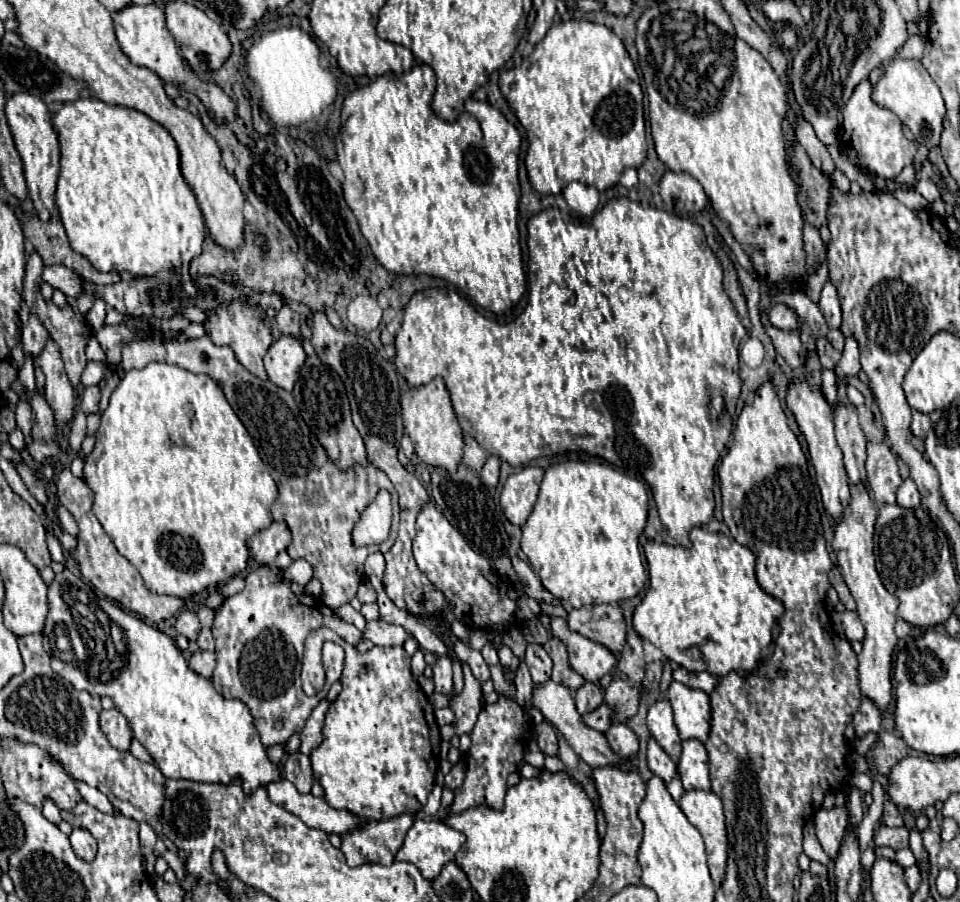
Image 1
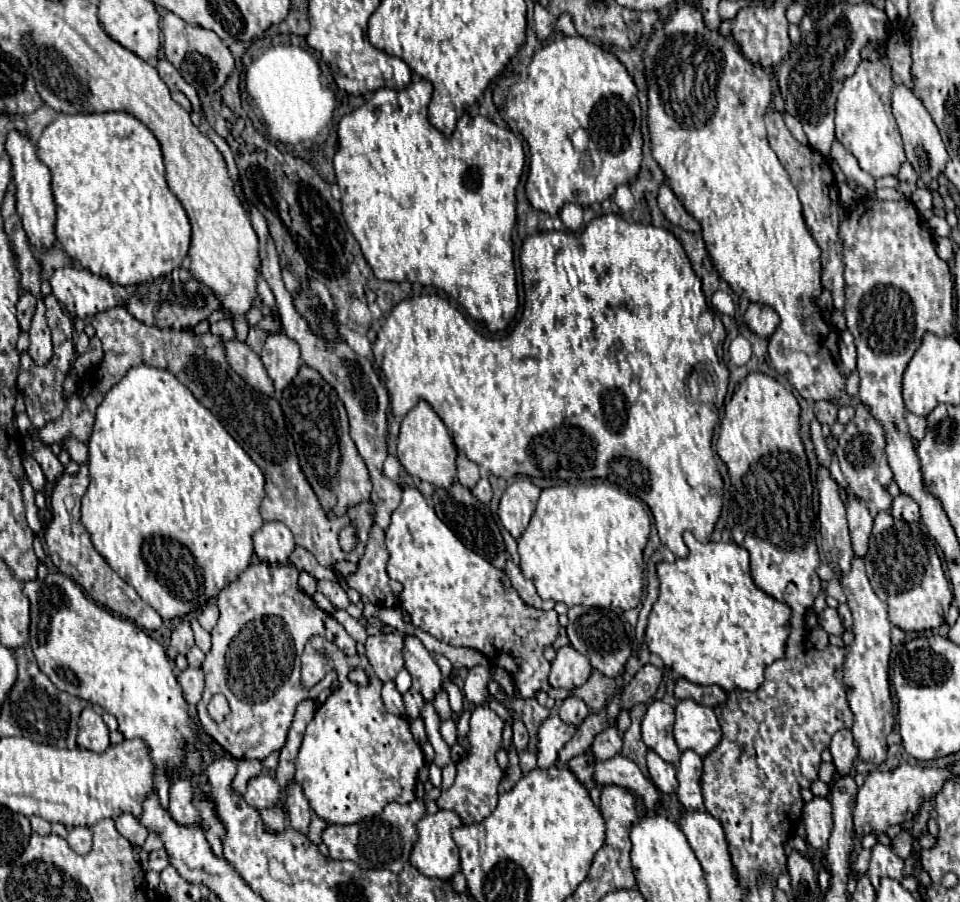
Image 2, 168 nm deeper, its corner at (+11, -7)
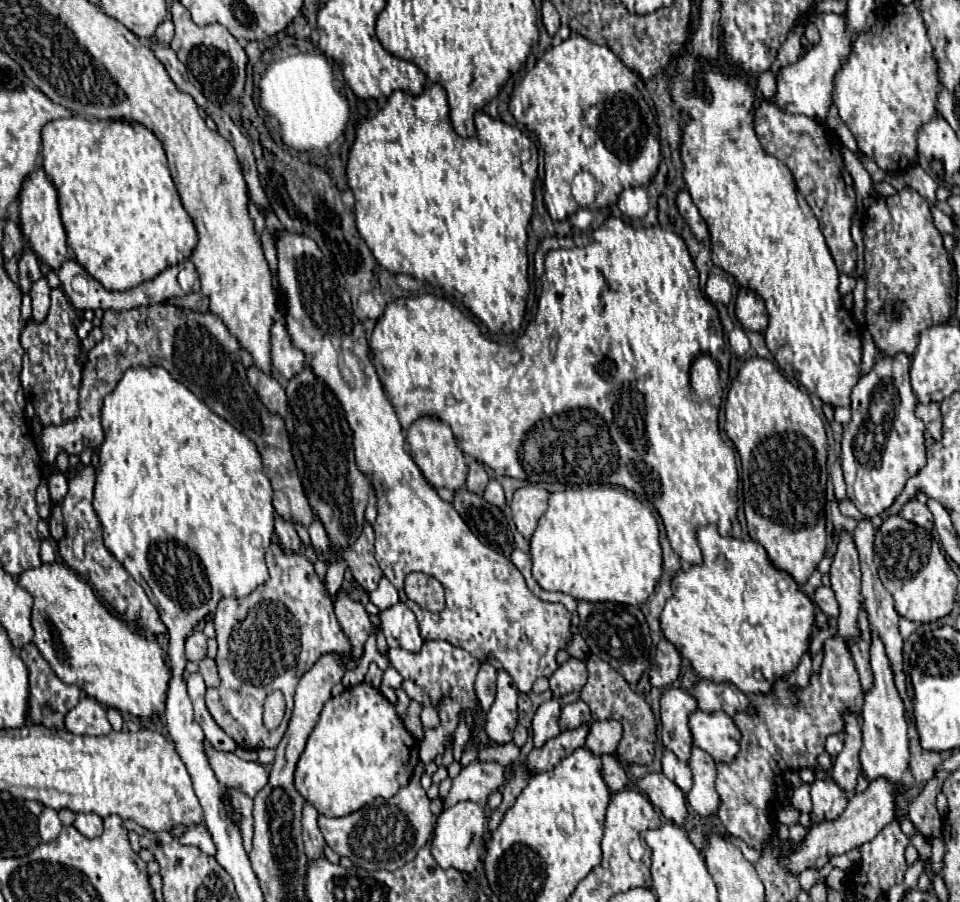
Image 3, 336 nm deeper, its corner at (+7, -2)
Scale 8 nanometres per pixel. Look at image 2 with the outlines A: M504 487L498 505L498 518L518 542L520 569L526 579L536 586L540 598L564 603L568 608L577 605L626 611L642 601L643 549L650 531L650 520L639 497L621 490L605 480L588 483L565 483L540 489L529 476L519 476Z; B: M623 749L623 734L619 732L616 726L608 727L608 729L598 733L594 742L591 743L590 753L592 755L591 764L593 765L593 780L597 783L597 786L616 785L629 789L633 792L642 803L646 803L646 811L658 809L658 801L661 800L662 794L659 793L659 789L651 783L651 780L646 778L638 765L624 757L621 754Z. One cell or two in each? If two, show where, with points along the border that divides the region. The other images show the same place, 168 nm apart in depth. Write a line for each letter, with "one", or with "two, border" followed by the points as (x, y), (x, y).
A: two, border (541, 490), (536, 499), (535, 508), (529, 518), (529, 522), (517, 540)
B: two, border (620, 754), (618, 753), (605, 760), (592, 757)

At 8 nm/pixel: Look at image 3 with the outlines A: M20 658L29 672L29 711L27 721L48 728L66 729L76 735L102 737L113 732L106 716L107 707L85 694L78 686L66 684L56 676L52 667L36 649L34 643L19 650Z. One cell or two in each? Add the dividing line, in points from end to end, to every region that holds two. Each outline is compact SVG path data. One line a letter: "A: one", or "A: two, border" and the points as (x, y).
A: two, border (82, 694), (64, 715), (63, 724), (65, 728)

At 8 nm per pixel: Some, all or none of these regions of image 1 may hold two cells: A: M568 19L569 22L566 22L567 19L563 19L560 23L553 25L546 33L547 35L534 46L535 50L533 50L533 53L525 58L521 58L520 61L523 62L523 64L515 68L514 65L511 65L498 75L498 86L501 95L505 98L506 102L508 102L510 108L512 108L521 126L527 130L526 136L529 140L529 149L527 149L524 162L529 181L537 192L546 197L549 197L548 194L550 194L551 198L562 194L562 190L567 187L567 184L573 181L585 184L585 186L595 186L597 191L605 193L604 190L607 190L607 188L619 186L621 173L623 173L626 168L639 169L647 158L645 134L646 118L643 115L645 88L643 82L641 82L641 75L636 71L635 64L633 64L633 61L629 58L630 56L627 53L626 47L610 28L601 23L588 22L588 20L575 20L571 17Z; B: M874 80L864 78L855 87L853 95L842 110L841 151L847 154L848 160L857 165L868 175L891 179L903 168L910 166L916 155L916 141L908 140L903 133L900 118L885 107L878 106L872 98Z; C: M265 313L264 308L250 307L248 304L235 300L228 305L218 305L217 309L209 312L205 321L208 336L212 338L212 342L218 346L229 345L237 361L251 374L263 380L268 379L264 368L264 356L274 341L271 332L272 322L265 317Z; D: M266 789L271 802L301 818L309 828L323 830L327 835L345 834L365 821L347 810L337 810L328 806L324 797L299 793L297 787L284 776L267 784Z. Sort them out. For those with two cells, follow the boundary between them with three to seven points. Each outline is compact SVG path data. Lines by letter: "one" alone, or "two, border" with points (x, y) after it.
A: one
B: one
C: one
D: one

